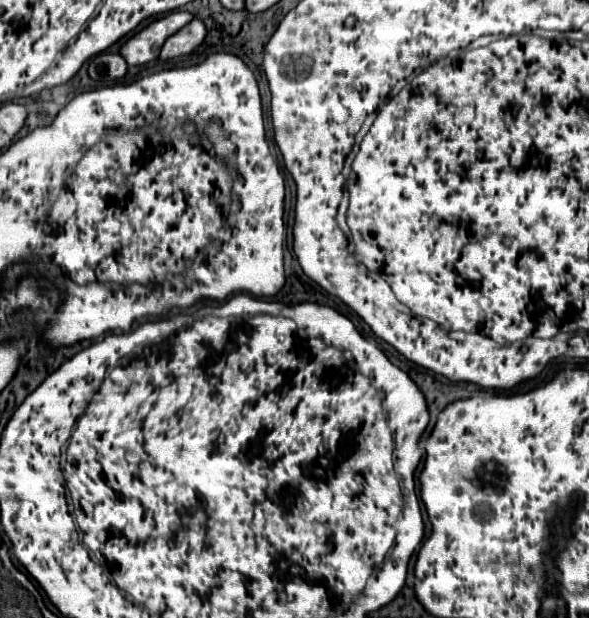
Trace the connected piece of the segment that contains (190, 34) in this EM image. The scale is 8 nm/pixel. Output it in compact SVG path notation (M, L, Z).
M201 19L191 21L189 25L185 25L185 29L177 31L175 35L171 35L165 41L165 45L161 49L161 59L167 61L167 59L173 59L173 57L193 53L205 41L205 35L207 35L205 23Z

